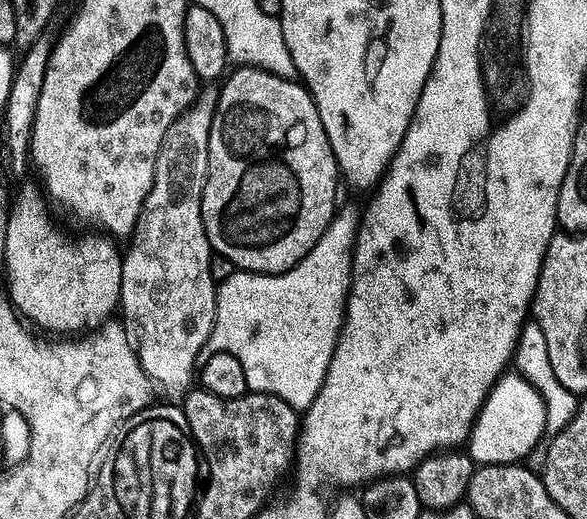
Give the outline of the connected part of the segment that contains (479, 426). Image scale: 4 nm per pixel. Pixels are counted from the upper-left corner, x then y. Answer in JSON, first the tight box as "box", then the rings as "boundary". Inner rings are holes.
{"box":[473,373,547,464],"boundary":[[[508,373],[491,390],[491,396],[483,406],[482,414],[475,421],[473,444],[475,443],[476,447],[477,463],[490,464],[498,451],[503,455],[527,455],[538,445],[546,431],[547,410],[539,391],[533,389],[533,385],[522,375]],[[512,417],[516,417],[514,421]],[[512,423],[519,428],[513,428]]]}

